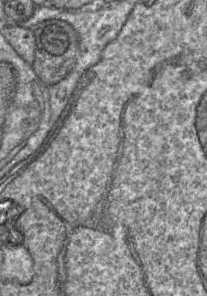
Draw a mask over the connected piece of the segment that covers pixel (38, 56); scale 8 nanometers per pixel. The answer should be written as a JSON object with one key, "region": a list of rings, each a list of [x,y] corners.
{"region":[[[50,19],[34,29],[36,48],[32,68],[39,79],[51,86],[74,68],[79,54],[79,37],[67,22]]]}

